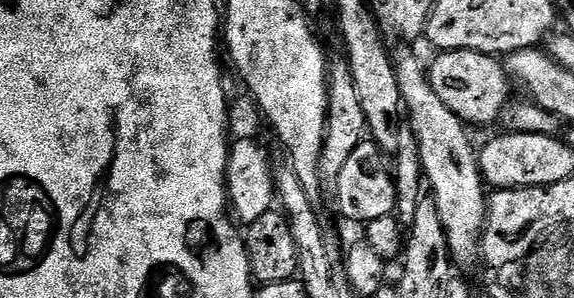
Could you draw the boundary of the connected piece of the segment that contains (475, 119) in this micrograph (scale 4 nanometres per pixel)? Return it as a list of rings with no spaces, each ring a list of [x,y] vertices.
[[[445,50],[434,56],[436,58],[429,62],[429,81],[433,92],[441,96],[441,104],[445,104],[449,112],[453,112],[463,123],[470,124],[472,127],[495,124],[498,114],[512,97],[513,82],[504,69],[504,63],[498,57],[472,50]]]

